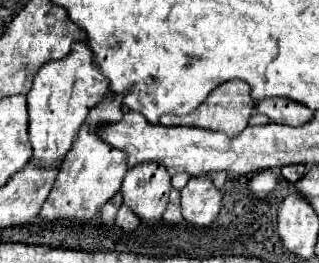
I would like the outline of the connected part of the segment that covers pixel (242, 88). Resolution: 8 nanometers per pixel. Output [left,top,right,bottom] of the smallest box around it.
[161,80,253,138]

